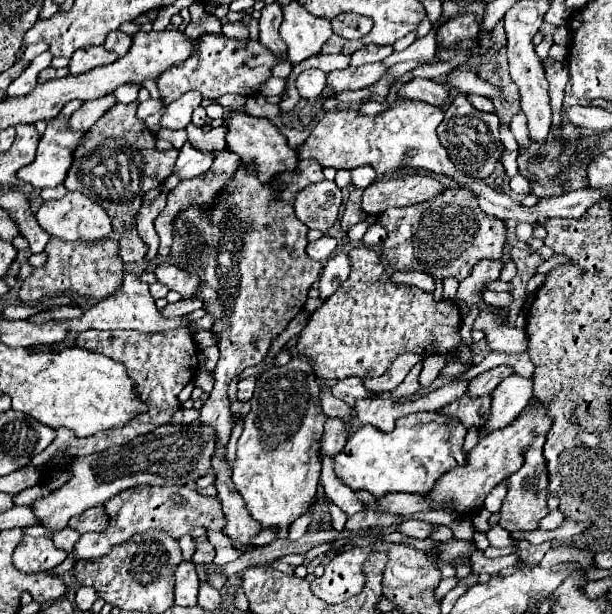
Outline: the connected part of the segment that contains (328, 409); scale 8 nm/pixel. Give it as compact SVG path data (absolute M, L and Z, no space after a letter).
M323 387L319 395L321 395L323 413L325 413L327 417L341 417L341 419L345 419L345 421L353 421L353 411L351 411L351 407L349 407L345 401L333 397L329 387Z

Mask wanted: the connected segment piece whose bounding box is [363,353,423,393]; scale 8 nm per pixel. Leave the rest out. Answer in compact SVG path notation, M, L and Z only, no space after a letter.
M403 353L403 355L399 355L397 359L393 359L393 363L389 365L389 369L387 369L381 377L365 379L363 383L365 383L365 387L369 387L369 391L373 391L373 393L391 391L391 389L395 389L395 387L405 379L405 375L411 371L411 367L413 367L417 361L423 361L423 355Z

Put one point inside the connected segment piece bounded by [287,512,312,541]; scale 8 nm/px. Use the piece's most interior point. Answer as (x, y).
(298, 528)

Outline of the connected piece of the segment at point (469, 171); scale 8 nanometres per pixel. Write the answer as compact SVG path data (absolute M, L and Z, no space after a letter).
M461 97L461 105L457 103L455 107L455 99L453 99L453 103L445 109L445 119L437 133L439 133L441 145L449 153L449 159L459 171L465 171L465 175L471 175L477 179L487 179L493 173L499 161L499 155L503 151L503 145L499 141L499 117L495 113L477 111L463 97Z

